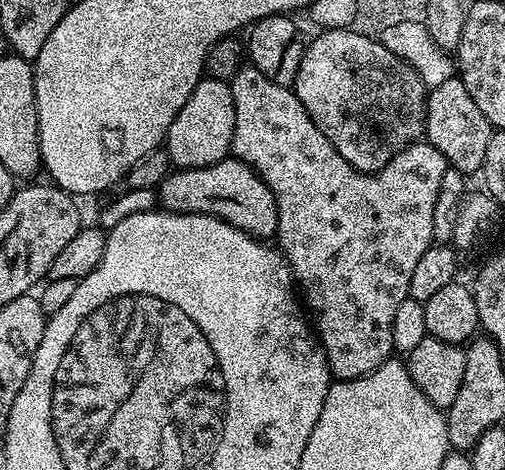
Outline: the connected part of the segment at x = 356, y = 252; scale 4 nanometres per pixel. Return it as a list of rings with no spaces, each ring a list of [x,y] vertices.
[[[243,64],[237,70],[237,75],[229,82],[231,96],[235,100],[235,132],[233,133],[232,157],[240,162],[246,162],[259,177],[265,181],[267,188],[275,196],[277,205],[277,232],[275,235],[276,249],[280,250],[285,263],[289,265],[289,271],[293,273],[293,281],[298,287],[305,289],[304,305],[311,315],[315,333],[325,350],[325,360],[329,373],[337,380],[351,380],[359,376],[367,376],[379,368],[379,364],[388,362],[394,353],[391,340],[391,324],[395,320],[395,311],[399,304],[409,297],[409,285],[411,284],[411,272],[415,272],[415,264],[419,264],[419,256],[427,252],[434,245],[433,229],[435,228],[435,200],[439,200],[439,184],[443,180],[443,172],[447,163],[443,152],[435,148],[427,140],[410,141],[409,146],[403,148],[395,157],[377,173],[361,173],[352,167],[343,156],[335,150],[331,140],[327,140],[323,132],[312,122],[311,116],[303,108],[294,91],[287,86],[280,86],[267,76],[259,73],[252,64]]]

